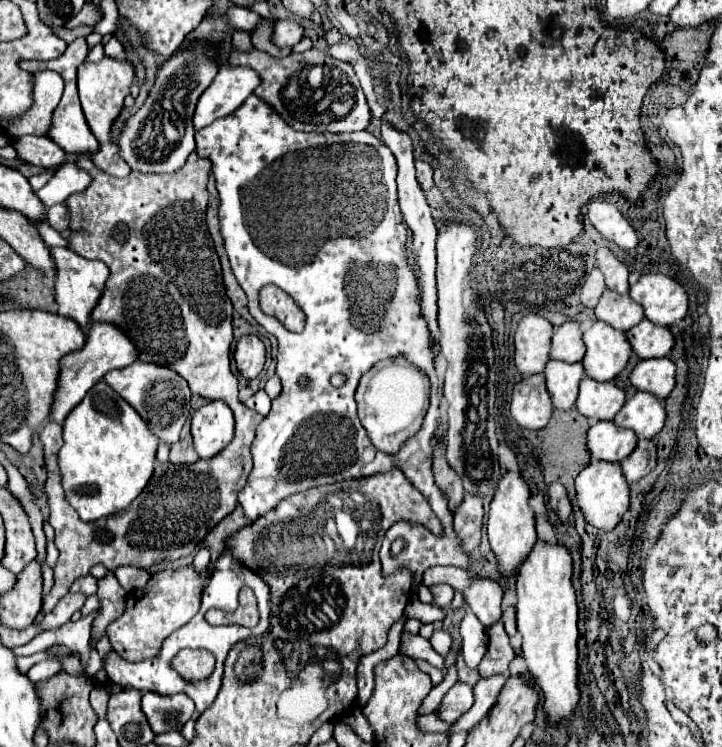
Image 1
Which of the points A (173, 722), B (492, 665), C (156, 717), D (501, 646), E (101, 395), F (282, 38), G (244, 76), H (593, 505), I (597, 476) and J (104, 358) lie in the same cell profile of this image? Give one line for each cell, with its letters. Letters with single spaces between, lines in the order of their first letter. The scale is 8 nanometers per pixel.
A C
B D
E
F
G
H I
J

